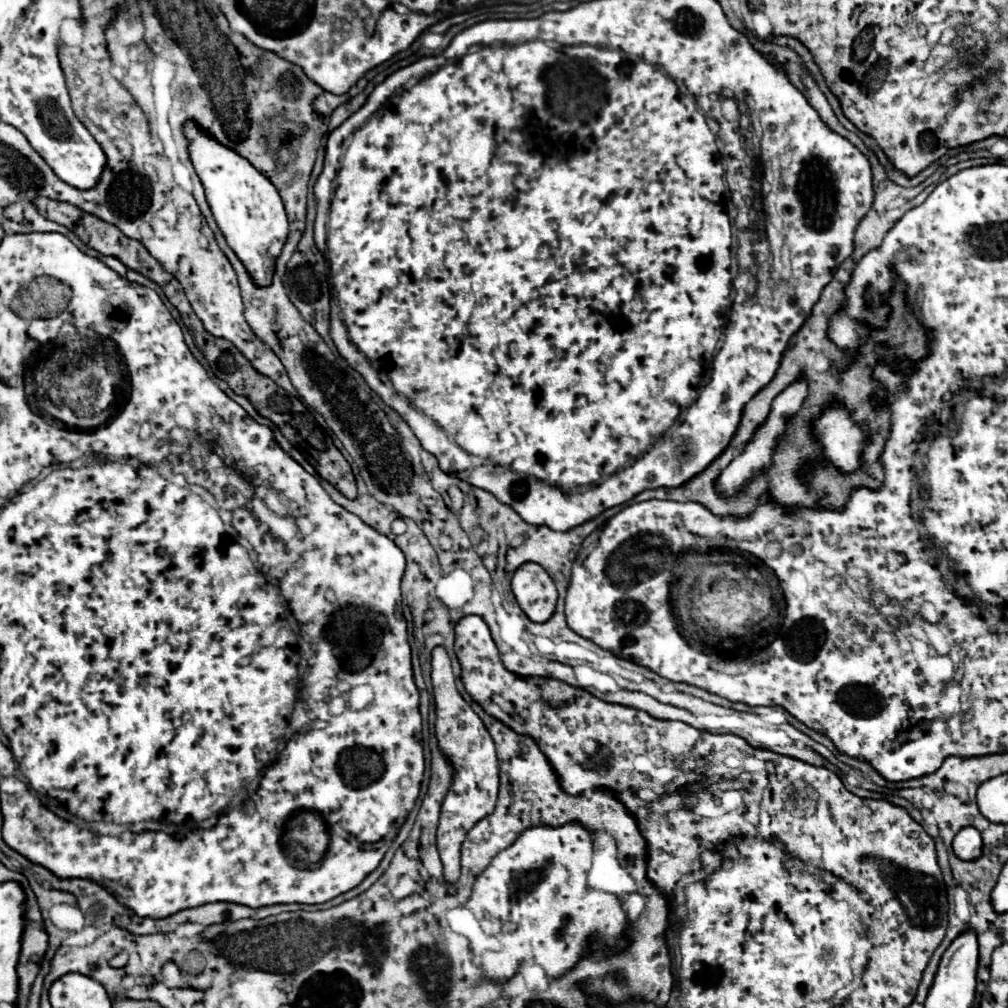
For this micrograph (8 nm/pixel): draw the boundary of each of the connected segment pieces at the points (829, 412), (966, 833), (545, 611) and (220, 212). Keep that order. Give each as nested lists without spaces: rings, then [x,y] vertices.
[[[842,406],[826,408],[814,424],[814,430],[830,464],[844,472],[852,472],[860,466],[858,456],[864,446],[864,432],[850,420],[850,414]]]
[[[972,826],[962,828],[956,834],[954,842],[952,842],[952,850],[962,860],[976,860],[982,854],[982,838],[980,838],[980,832],[976,828],[972,828]]]
[[[522,564],[512,578],[512,594],[520,604],[522,612],[532,622],[546,622],[558,600],[556,586],[548,572],[538,564]]]
[[[194,120],[184,122],[184,136],[188,138],[190,160],[200,176],[210,210],[218,228],[226,236],[226,242],[236,256],[240,256],[256,284],[270,284],[276,256],[280,254],[288,236],[288,218],[278,190],[244,156],[220,144]]]

